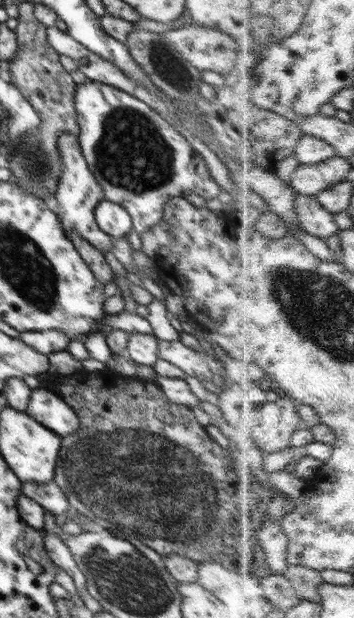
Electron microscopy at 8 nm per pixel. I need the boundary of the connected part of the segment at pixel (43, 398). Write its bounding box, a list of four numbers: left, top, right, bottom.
[26,387,81,438]

